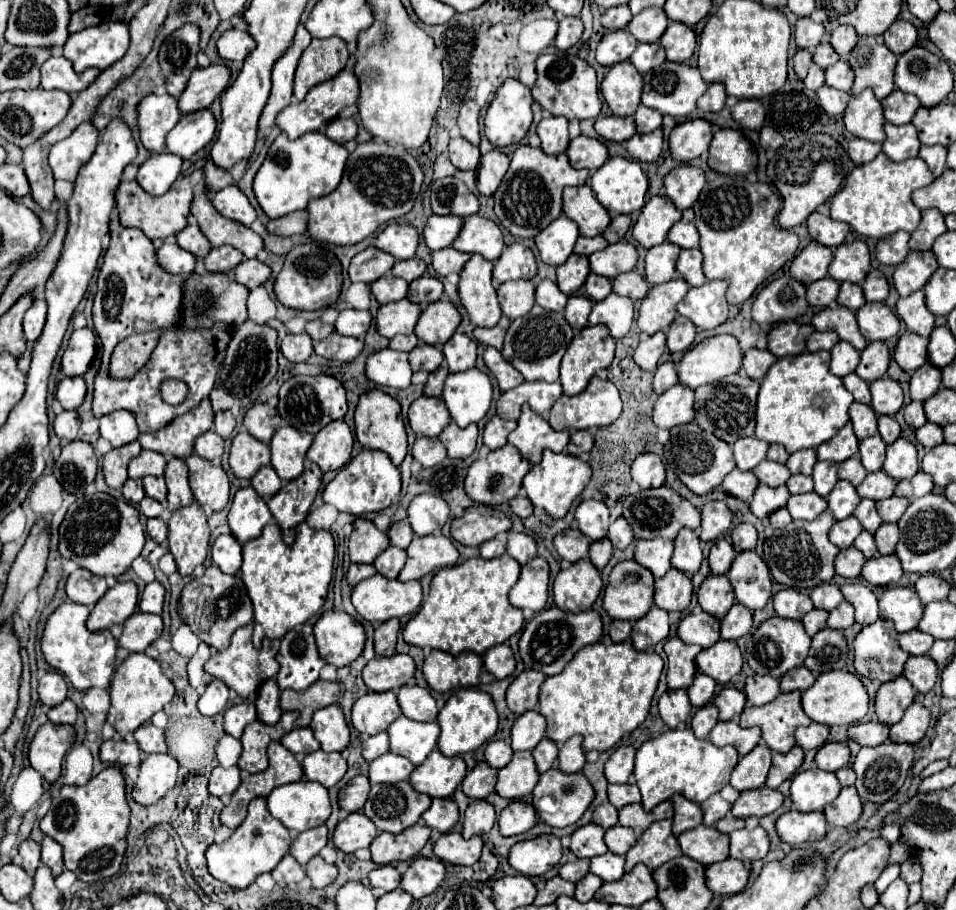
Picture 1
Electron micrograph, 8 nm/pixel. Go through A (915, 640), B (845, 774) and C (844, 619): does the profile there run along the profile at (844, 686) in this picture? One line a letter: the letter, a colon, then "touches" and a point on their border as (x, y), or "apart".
A: apart
B: apart
C: apart

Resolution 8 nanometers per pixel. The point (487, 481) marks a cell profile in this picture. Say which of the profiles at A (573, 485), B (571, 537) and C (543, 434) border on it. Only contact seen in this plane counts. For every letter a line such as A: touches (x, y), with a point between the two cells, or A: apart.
A: touches (523, 478)
B: apart
C: touches (519, 452)

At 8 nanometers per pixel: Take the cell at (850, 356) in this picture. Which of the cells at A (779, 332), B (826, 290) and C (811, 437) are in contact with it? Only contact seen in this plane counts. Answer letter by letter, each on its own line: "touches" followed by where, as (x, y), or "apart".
A: apart
B: apart
C: touches (829, 368)

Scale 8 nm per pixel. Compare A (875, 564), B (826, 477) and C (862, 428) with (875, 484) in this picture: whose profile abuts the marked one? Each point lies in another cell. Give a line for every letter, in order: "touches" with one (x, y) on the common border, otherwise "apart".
A: apart
B: apart
C: apart

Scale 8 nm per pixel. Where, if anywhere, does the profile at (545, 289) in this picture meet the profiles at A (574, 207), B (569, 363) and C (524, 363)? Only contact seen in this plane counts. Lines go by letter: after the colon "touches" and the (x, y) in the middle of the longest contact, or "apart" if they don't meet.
A: apart
B: apart
C: touches (548, 309)

